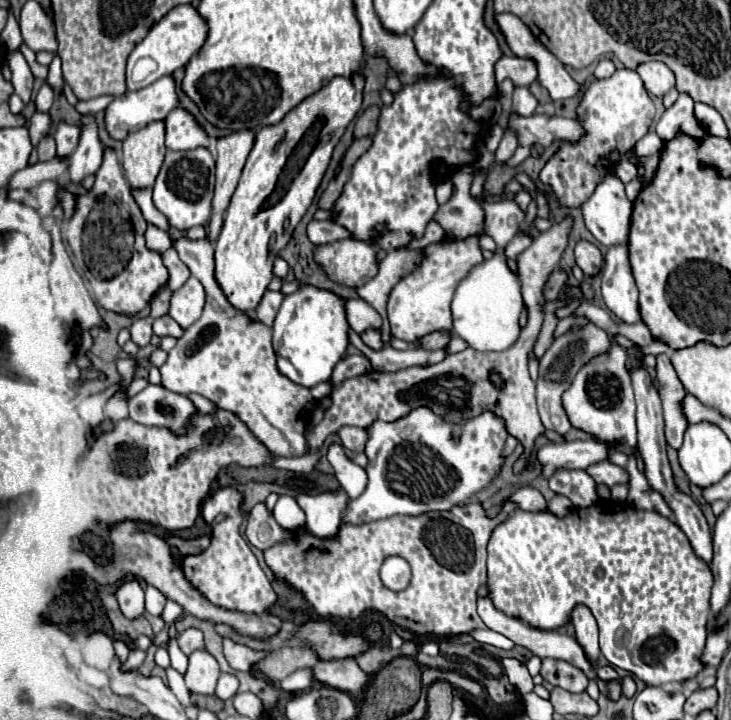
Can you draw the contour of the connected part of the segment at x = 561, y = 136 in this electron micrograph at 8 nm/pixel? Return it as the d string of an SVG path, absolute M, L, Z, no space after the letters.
M517 112L509 114L507 120L507 128L515 132L517 140L519 140L519 148L509 160L509 164L519 164L523 162L529 154L531 148L535 148L537 144L541 146L549 146L551 142L561 142L561 140L579 140L581 138L581 126L577 120L569 120L569 118L549 118L549 116L541 116L541 114L531 114L531 116L521 116Z

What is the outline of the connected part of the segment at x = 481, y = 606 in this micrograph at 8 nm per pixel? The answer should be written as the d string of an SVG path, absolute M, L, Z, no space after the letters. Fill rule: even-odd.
M479 598L479 600L477 600L477 612L479 612L481 620L487 624L487 628L491 628L491 630L495 630L495 632L499 632L499 634L511 638L511 640L513 640L515 644L519 644L519 646L525 646L527 650L531 650L531 652L533 652L535 656L539 656L539 658L559 658L559 660L565 660L565 662L569 662L569 664L581 668L589 680L595 680L595 682L597 682L601 694L605 694L609 700L619 700L619 698L621 698L621 694L623 694L621 682L619 682L619 680L601 680L601 678L597 676L597 670L595 670L593 662L585 656L585 650L581 648L581 644L579 644L575 638L571 638L571 636L567 636L567 634L559 634L559 632L545 632L545 630L531 628L531 626L523 624L521 620L517 620L517 618L513 618L513 616L507 616L507 614L503 614L501 610L497 610L489 598Z

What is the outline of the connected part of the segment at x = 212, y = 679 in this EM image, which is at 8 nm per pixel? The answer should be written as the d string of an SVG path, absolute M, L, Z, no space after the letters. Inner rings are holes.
M195 650L193 654L189 654L185 684L191 692L213 696L217 680L219 680L219 664L207 650Z

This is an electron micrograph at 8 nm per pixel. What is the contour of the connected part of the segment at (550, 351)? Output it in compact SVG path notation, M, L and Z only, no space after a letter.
M587 322L583 326L571 328L563 336L555 338L551 348L547 348L547 352L539 360L539 380L537 380L537 406L539 406L541 422L545 424L547 430L555 430L559 434L565 434L565 432L571 430L571 422L569 422L569 418L565 414L565 408L561 404L561 396L571 386L577 372L585 364L589 364L593 358L605 354L611 348L611 344L613 344L613 340L611 340L609 332L605 332L597 324Z

